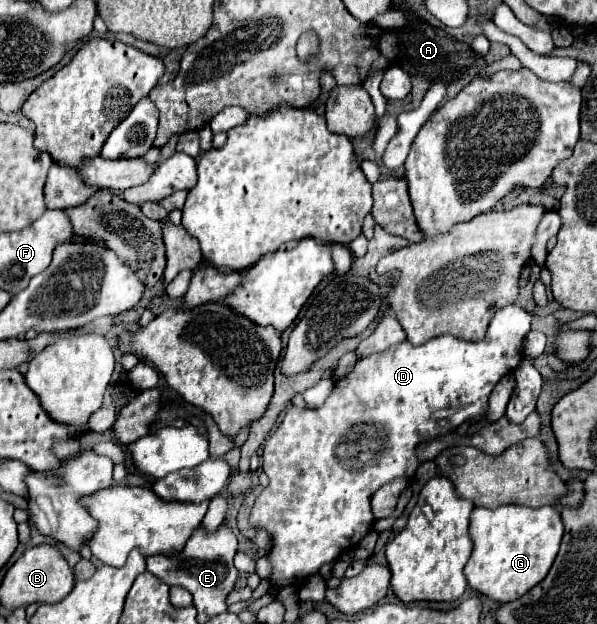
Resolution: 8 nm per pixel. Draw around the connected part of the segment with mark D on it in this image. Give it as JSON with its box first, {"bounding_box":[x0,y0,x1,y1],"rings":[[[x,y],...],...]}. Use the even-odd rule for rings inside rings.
{"bounding_box":[249,305,531,587],"rings":[[[509,305],[493,315],[489,331],[481,341],[459,341],[453,335],[435,337],[419,347],[403,341],[383,353],[359,359],[353,371],[335,383],[319,409],[291,407],[285,413],[277,431],[263,445],[261,469],[269,477],[269,487],[257,497],[249,519],[253,527],[265,529],[273,537],[269,561],[273,565],[271,583],[275,587],[303,581],[317,573],[323,563],[335,561],[345,551],[355,549],[373,525],[369,505],[373,493],[393,479],[415,475],[419,467],[419,443],[443,437],[463,421],[471,419],[477,423],[485,419],[493,387],[507,373],[515,371],[523,359],[523,339],[529,333],[529,325],[531,315],[517,305]],[[439,409],[459,411],[449,419],[435,419],[435,411]]]}

